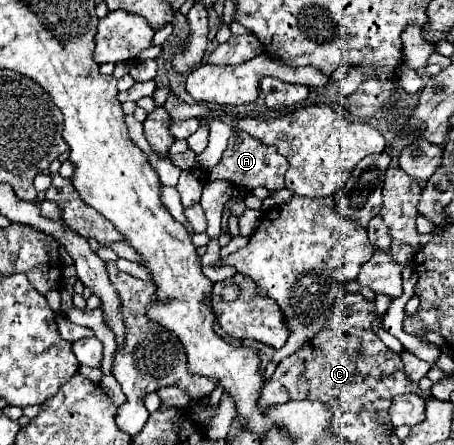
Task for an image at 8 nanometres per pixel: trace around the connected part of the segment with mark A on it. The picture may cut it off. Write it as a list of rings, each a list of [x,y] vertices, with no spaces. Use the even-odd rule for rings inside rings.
[[[234,130],[230,140],[228,140],[228,148],[224,150],[222,160],[214,168],[206,170],[204,174],[206,174],[206,180],[210,180],[210,182],[226,180],[232,186],[244,188],[246,192],[252,192],[258,186],[264,186],[270,192],[274,192],[274,190],[282,190],[284,188],[286,170],[288,170],[288,160],[284,156],[280,156],[274,146],[266,146],[258,138],[252,138],[246,132],[240,132],[240,130],[236,132]]]

